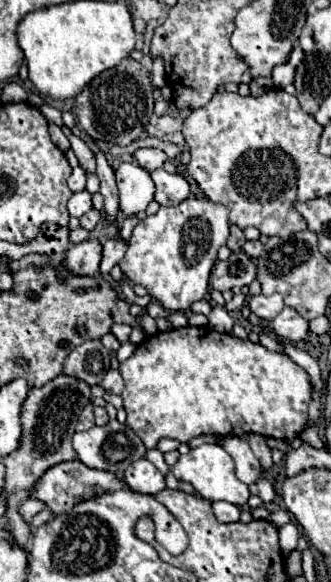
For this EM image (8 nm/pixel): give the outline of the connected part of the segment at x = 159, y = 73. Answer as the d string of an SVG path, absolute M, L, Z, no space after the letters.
M159 56L153 60L151 74L153 74L153 82L155 82L155 86L157 86L157 88L161 88L161 86L163 86L163 82L165 82L165 68L163 68L163 64L161 64L161 58L159 58Z

